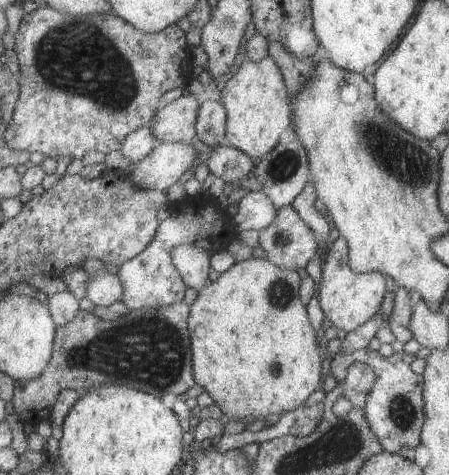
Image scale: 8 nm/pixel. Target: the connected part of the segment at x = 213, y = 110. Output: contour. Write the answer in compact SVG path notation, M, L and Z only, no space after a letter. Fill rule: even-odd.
M204 101L198 114L196 139L215 148L226 138L228 112L221 101Z

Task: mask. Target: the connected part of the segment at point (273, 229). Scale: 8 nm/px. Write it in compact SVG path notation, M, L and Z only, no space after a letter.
M292 204L285 205L278 210L275 222L260 231L260 246L273 264L295 271L316 256L316 233Z

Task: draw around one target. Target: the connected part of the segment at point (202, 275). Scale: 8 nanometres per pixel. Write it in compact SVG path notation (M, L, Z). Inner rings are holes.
M179 245L175 248L172 257L190 288L200 293L209 285L212 257L207 249L193 245Z

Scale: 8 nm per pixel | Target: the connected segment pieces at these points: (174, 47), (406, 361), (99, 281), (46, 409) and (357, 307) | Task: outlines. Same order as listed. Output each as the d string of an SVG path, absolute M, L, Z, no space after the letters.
M40 5L37 10L24 16L16 34L14 49L22 74L20 97L5 138L14 150L40 152L47 157L81 159L89 151L98 150L105 155L113 150L121 151L128 136L156 116L161 96L167 90L183 88L197 72L187 31L178 22L161 32L146 33L113 11L70 15L49 5Z
M368 347L346 353L339 352L333 360L332 374L339 380L347 376L348 368L356 362L364 362L372 366L377 373L376 385L368 396L366 414L372 429L380 438L384 450L387 453L396 453L409 446L415 448L422 444L422 432L426 421L426 404L424 399L425 377L413 372L411 362L416 356L412 353L398 352L389 357L383 357L377 350L370 350Z
M105 273L100 278L91 278L87 281L87 295L95 306L111 306L122 300L124 284L119 274Z
M184 301L168 307L131 311L114 321L103 320L92 311L80 310L69 324L57 327L54 355L45 372L30 381L16 381L13 410L19 414L19 420L26 428L34 430L43 420L51 422L59 393L65 389L89 392L94 387L115 384L156 397L165 394L179 396L187 392L196 383L192 332L189 324L190 312L191 305L185 304Z
M339 236L329 249L327 260L323 265L319 304L333 326L348 333L359 329L380 312L383 298L388 292L388 281L389 278L385 274L377 271L370 273L354 271L350 265L348 240Z

